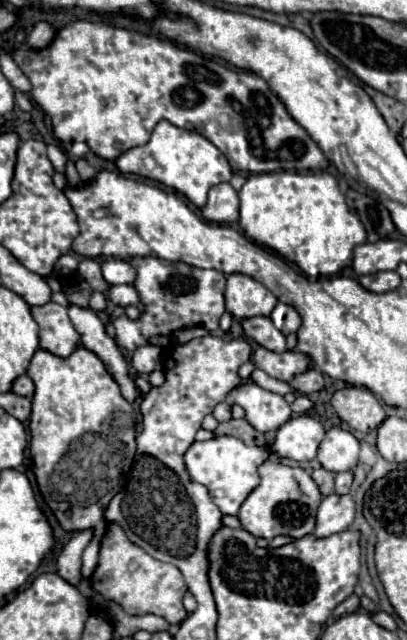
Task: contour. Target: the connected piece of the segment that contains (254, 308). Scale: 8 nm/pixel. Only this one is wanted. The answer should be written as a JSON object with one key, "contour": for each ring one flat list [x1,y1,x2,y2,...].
{"contour":[[232,273,226,283,226,309,236,319,250,319,258,315,270,315,278,299,256,279]]}

